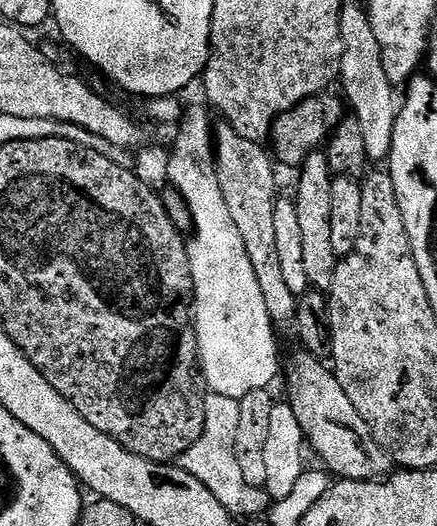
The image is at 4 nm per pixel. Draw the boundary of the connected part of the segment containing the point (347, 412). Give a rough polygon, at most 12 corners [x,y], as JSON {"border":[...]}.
{"border":[[298,350],[288,396],[337,480],[383,479],[391,455],[336,372]]}

